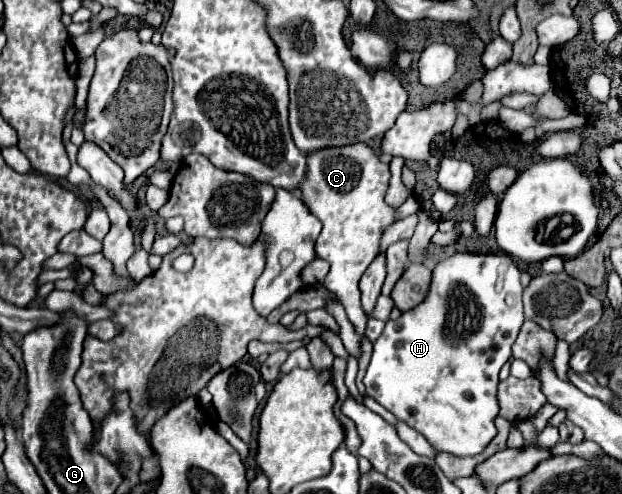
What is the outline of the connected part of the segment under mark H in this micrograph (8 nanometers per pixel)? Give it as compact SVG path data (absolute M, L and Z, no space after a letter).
M457 253L451 259L445 259L443 263L433 267L433 285L431 291L427 293L427 299L411 309L401 313L399 319L389 321L383 329L383 333L379 335L379 339L373 343L373 357L371 363L367 367L367 375L363 379L365 387L367 387L367 395L373 397L379 405L383 405L387 411L391 411L397 419L401 419L403 423L407 423L409 427L413 427L415 431L419 431L437 451L445 451L451 453L455 457L475 457L483 451L483 447L489 445L489 441L497 435L497 427L495 427L495 419L499 417L499 403L497 403L497 385L499 385L499 371L501 367L507 363L507 359L511 357L511 345L517 339L517 333L525 321L523 317L523 303L521 303L521 293L523 293L523 285L519 281L519 269L513 263L513 259L509 255L471 255L471 253Z

